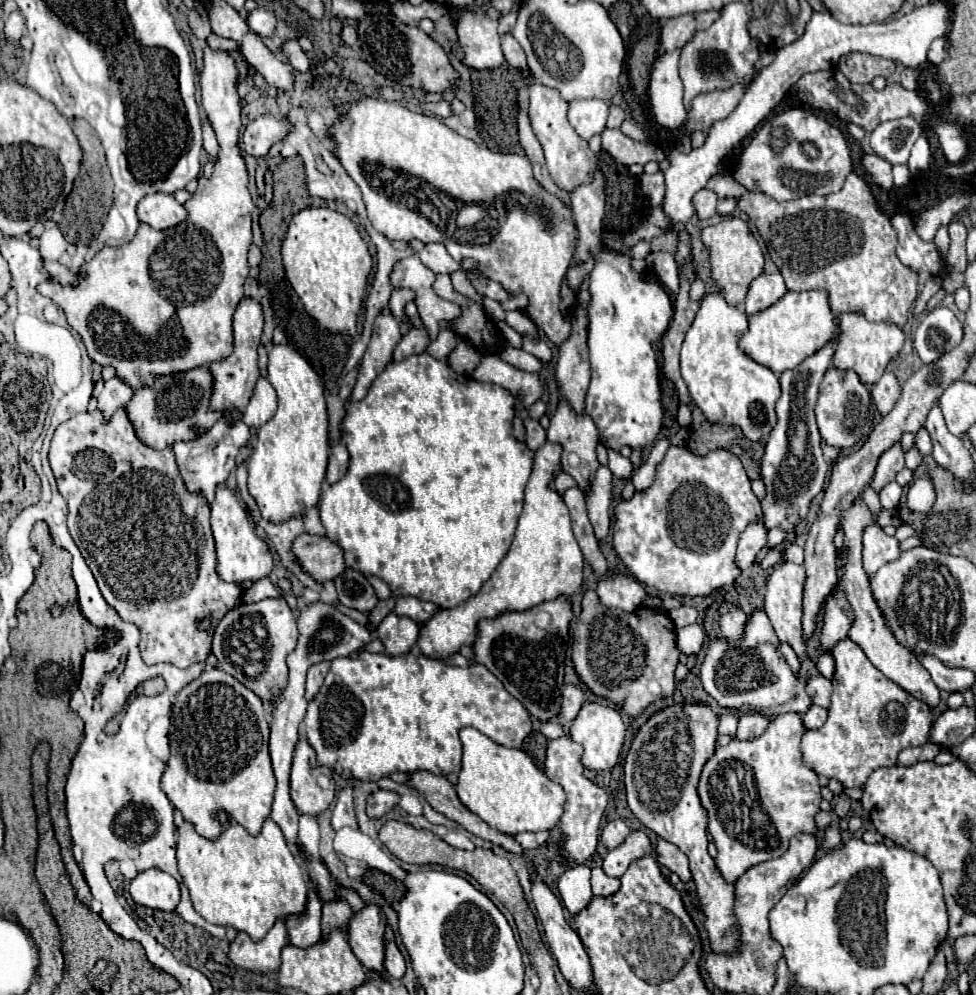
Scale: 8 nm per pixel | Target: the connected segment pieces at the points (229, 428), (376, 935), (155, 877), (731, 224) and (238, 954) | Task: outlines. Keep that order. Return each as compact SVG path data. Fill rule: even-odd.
M222 418L206 434L202 434L198 440L176 442L172 446L172 452L174 452L174 458L178 462L182 480L186 482L186 488L192 494L204 496L208 500L208 506L212 506L216 486L226 484L230 472L236 468L234 458L240 452L240 448L244 448L248 444L248 440L250 440L250 430L242 420L236 424L230 424L226 418Z
M364 906L360 914L352 916L348 942L358 962L366 968L366 972L376 972L382 978L388 978L384 968L384 928L386 918L378 906Z
M150 868L130 882L130 896L140 906L172 912L180 902L180 888L170 874Z
M724 218L716 226L706 226L702 230L702 242L710 250L710 274L720 292L724 294L730 306L738 306L744 302L746 290L750 282L762 274L764 270L764 256L760 244L750 234L748 224L742 218Z
M278 920L260 942L252 942L248 934L238 932L236 940L230 944L228 958L234 966L258 974L274 972L280 966L280 952L286 946L284 920Z

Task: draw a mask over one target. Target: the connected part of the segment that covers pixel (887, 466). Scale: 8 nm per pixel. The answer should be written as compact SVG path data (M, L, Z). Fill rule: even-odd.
M894 444L888 452L884 452L878 460L876 472L870 480L870 488L874 488L874 492L880 492L886 484L890 484L894 480L894 476L904 468L904 452L900 448L900 444Z

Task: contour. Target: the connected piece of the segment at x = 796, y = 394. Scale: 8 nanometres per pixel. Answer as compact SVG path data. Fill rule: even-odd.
M828 342L818 352L808 356L798 368L786 370L780 376L782 396L776 404L778 424L772 430L766 446L764 456L760 460L760 478L766 486L766 496L762 502L762 520L766 530L780 528L784 532L794 530L796 524L804 522L810 510L810 502L816 494L822 492L826 472L830 470L830 464L822 456L822 438L816 428L814 420L814 406L818 396L818 386L830 368L834 354L834 342Z

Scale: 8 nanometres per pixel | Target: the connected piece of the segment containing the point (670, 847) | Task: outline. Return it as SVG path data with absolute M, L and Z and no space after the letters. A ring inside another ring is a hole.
M658 838L654 852L656 852L656 860L662 866L666 866L670 872L676 872L682 882L692 880L692 874L690 874L690 868L688 868L688 858L678 846L674 846L672 842L668 842L664 838Z

